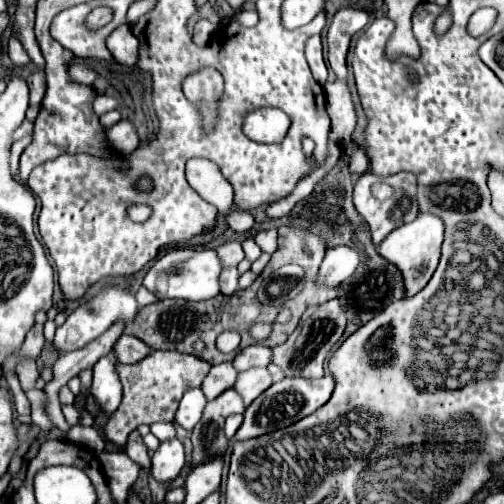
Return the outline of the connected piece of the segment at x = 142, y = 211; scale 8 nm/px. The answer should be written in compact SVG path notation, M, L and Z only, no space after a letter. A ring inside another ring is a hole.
M132 204L128 206L128 218L134 222L146 222L152 214L152 208L148 208L146 204Z

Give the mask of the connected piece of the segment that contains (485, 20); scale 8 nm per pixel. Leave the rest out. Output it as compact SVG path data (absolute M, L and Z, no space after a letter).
M482 8L482 10L476 10L470 18L470 24L468 24L468 30L472 36L480 36L484 32L488 32L496 22L496 10L492 8Z

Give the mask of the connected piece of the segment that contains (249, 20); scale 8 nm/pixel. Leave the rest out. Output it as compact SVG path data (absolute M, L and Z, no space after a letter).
M242 10L240 14L234 14L232 18L230 18L230 22L238 22L240 26L246 26L246 28L252 28L252 26L256 26L258 24L258 12L246 12L246 10Z

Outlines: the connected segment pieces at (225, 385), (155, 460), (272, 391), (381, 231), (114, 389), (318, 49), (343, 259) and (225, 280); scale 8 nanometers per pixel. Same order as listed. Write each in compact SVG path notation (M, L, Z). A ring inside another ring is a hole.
M222 362L222 364L212 366L212 370L208 372L208 376L202 382L202 390L204 390L206 398L214 400L224 390L232 388L236 382L236 376L238 376L238 370L234 368L232 362Z
M178 438L160 442L158 450L152 454L152 470L150 474L158 482L172 482L180 470L184 468L184 446Z
M330 374L318 378L318 380L304 380L304 378L284 378L276 384L272 384L268 390L264 390L244 412L242 428L236 432L234 442L250 440L268 432L276 432L280 428L288 428L290 424L310 416L320 406L324 406L334 390L334 378Z
M398 172L398 174L392 174L388 178L382 178L382 176L376 176L376 174L362 174L354 186L354 206L356 210L362 214L362 218L368 222L370 226L370 232L372 232L372 240L374 244L380 244L394 228L410 222L416 218L418 214L418 202L416 202L416 176L412 172ZM376 182L382 182L382 184L388 184L394 188L394 196L390 196L388 200L378 200L372 196L372 184Z
M114 350L94 364L94 380L90 390L94 398L100 402L104 415L114 413L122 400L122 384L120 378L116 376L116 364L118 360Z
M312 36L306 42L306 60L310 64L310 70L314 74L314 80L318 84L326 84L328 79L328 70L322 58L322 44L320 44L320 36Z
M336 246L326 252L326 258L320 264L318 280L328 286L342 284L356 268L360 266L360 254L354 252L354 248L348 246Z
M228 266L222 270L220 276L220 286L222 286L222 294L234 294L238 290L238 280L240 280L240 272L236 266Z

